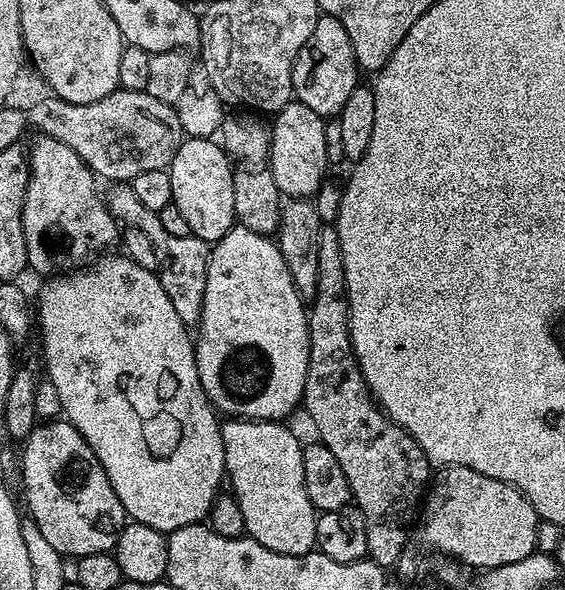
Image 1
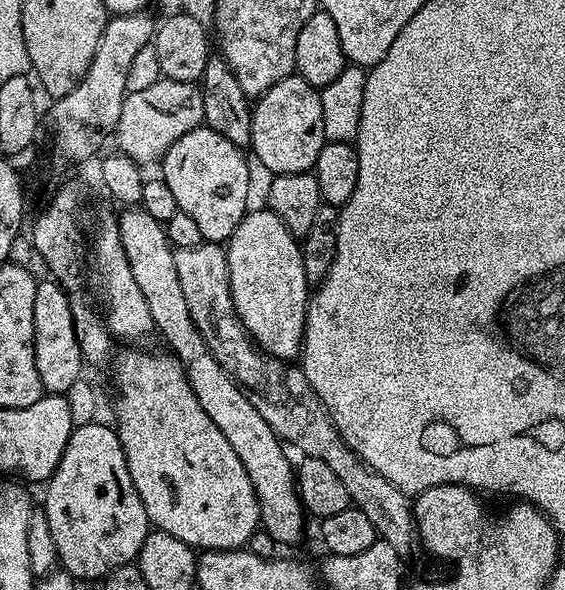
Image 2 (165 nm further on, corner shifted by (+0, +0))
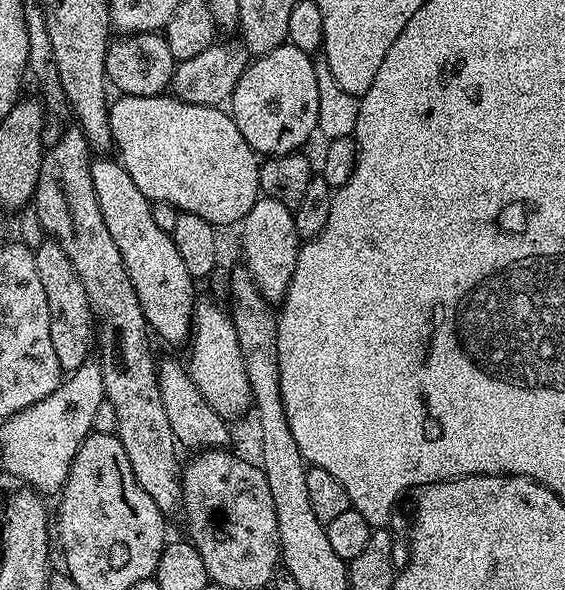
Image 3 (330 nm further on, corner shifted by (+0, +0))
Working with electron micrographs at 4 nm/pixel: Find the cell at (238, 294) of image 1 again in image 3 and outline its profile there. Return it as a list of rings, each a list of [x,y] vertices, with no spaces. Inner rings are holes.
[[[264,196],[256,201],[256,204],[246,214],[242,221],[244,237],[240,244],[244,247],[244,260],[249,272],[252,273],[253,280],[260,288],[260,293],[267,300],[273,302],[283,301],[288,293],[290,278],[294,274],[294,266],[298,262],[300,245],[302,243],[298,230],[296,229],[296,217],[293,209],[287,208],[282,202],[274,198]]]

